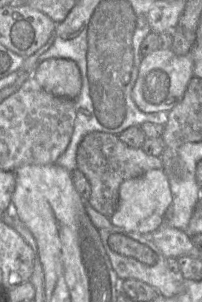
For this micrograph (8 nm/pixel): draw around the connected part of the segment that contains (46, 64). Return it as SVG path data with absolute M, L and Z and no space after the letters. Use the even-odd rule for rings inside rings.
M52 58L42 61L32 77L47 92L75 100L82 88L82 77L77 64L69 59Z

